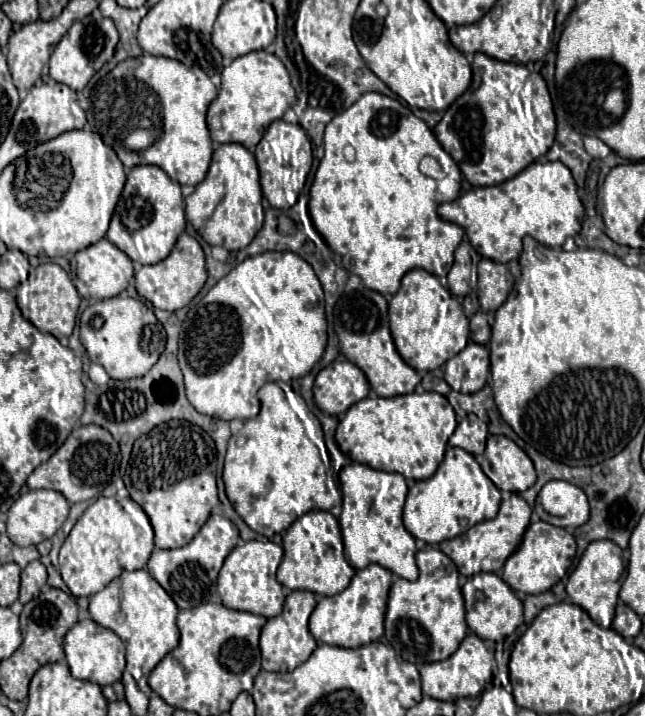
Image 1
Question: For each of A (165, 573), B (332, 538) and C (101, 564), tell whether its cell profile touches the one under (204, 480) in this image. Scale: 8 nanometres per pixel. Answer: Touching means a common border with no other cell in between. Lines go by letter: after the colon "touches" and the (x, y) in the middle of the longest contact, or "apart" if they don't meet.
A: touches (189, 540)
B: apart
C: touches (147, 517)

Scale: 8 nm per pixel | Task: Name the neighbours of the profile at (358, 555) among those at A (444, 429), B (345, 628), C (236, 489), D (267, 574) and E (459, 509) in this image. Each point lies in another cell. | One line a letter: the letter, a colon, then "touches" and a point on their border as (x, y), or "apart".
A: touches (380, 469)
B: touches (379, 565)
C: touches (338, 482)
D: apart
E: touches (402, 517)

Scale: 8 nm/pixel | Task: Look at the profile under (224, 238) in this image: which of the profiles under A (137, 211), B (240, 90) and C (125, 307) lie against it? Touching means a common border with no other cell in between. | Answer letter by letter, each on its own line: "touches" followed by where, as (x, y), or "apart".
A: touches (184, 210)
B: touches (237, 143)
C: apart

